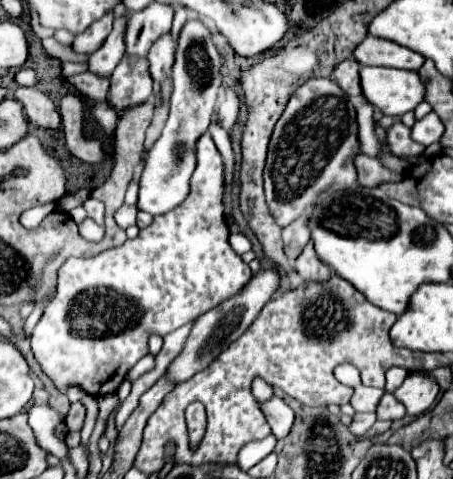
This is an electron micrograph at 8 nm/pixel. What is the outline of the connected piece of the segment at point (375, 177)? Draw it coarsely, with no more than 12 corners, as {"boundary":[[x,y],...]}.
{"boundary":[[363,153],[355,157],[357,185],[397,181],[399,173]]}

